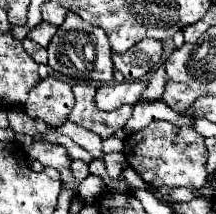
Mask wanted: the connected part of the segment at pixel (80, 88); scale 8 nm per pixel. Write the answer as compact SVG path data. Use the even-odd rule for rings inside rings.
M91 83L73 85L75 107L69 115L69 121L97 133L101 139L107 139L113 137L117 129L125 127L125 121L131 117L133 107L123 105L115 111L99 111L99 107L95 107L95 91L97 87Z

